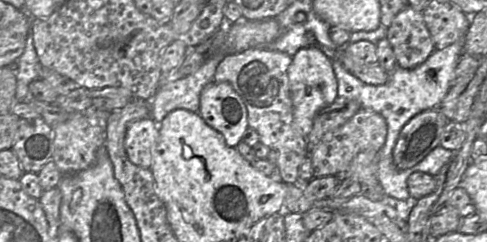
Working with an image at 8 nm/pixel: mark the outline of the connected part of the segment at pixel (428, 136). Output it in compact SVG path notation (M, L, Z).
M439 108L422 111L411 118L401 129L393 149L395 166L405 170L418 164L439 145L448 122Z

